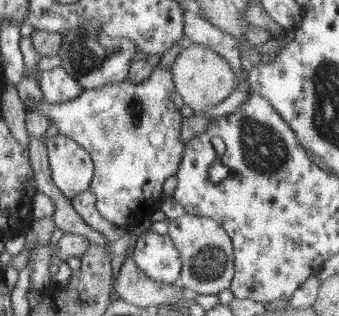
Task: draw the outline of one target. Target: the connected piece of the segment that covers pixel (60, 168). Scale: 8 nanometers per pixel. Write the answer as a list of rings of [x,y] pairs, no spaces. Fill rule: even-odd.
[[[60,133],[49,138],[46,145],[52,180],[62,190],[64,196],[72,200],[77,194],[88,190],[95,173],[95,166],[90,153],[74,139]]]

